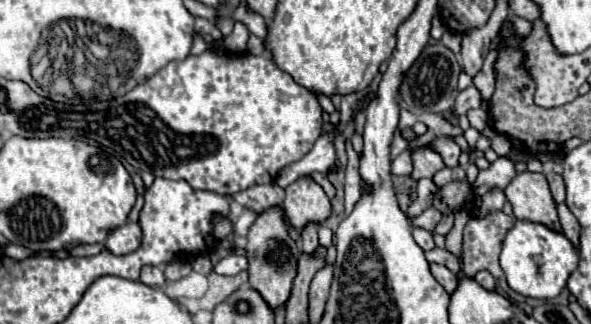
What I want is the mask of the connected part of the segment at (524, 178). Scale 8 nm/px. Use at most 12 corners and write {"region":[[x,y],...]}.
{"region":[[526,170],[504,194],[518,220],[562,232],[544,174]]}

